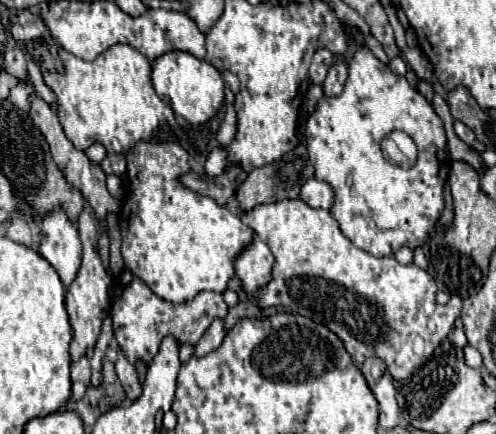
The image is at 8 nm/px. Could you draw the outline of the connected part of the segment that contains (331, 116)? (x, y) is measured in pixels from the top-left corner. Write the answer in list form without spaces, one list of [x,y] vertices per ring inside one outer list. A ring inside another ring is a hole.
[[[361,48],[353,54],[343,92],[339,96],[323,96],[317,102],[315,112],[307,118],[305,124],[305,140],[309,160],[315,166],[315,178],[325,180],[335,190],[335,204],[331,214],[339,222],[341,232],[357,248],[375,256],[391,256],[399,246],[415,248],[425,242],[429,230],[435,226],[435,220],[443,210],[443,186],[451,168],[443,122],[433,110],[431,102],[405,78],[393,74],[387,64],[379,62],[369,52],[369,48]],[[393,130],[401,130],[413,138],[419,152],[415,166],[401,168],[383,158],[379,144]]]

